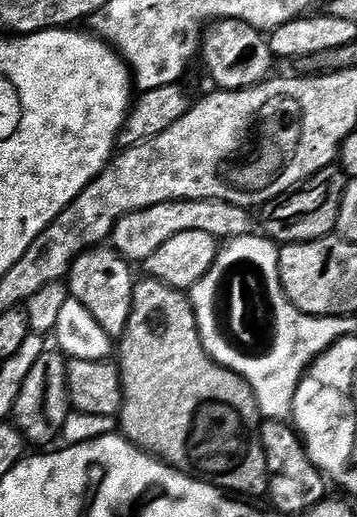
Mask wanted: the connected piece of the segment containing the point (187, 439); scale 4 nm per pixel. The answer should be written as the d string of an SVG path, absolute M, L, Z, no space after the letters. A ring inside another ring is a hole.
M139 280L135 283L135 307L131 313L127 331L117 346L117 365L123 376L122 437L133 443L138 450L143 450L145 453L150 454L152 458L158 458L159 461L166 462L174 470L179 470L182 474L189 474L193 478L200 478L201 481L209 482L224 492L230 492L235 496L252 494L255 498L264 497L267 494L269 476L267 475L267 457L265 456L265 448L261 440L261 432L259 431L261 425L259 402L255 399L251 386L240 374L225 368L221 364L217 364L209 356L209 352L204 348L203 341L199 335L199 315L196 303L192 299L190 302L187 298L190 297L184 291L173 288L164 282Z

